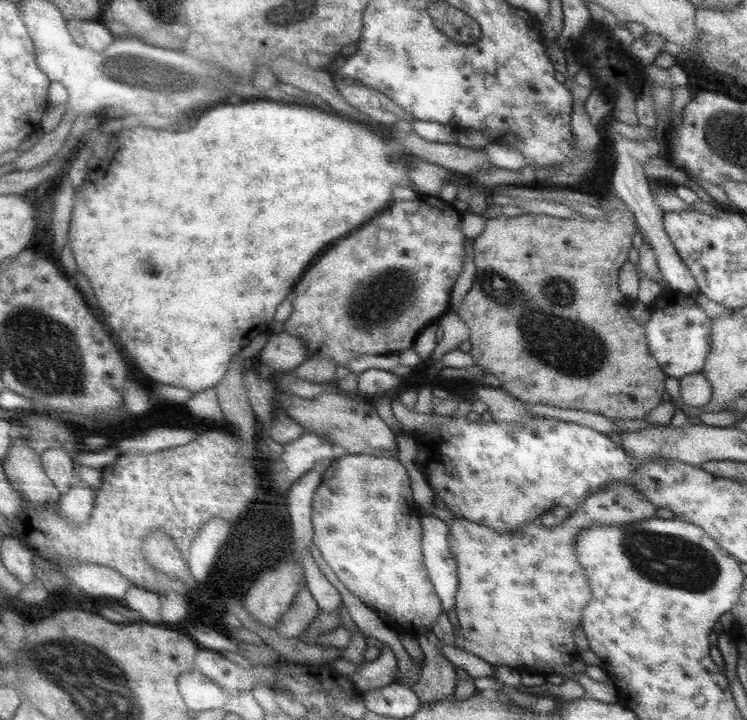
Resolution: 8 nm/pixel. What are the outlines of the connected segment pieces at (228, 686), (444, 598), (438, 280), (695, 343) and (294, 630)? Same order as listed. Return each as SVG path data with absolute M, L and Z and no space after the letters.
M200 648L195 658L195 669L214 681L227 694L240 695L251 691L254 682L263 681L266 686L275 682L275 673L266 673L264 667L257 666L244 670L230 661L225 654L210 649Z
M422 514L422 548L426 570L435 587L435 592L441 601L441 609L450 612L455 608L456 592L458 592L457 562L449 551L448 525L434 514Z
M418 194L414 201L395 200L389 208L386 208L379 215L377 214L372 220L369 220L364 228L356 230L352 238L340 240L334 248L330 248L318 262L316 270L314 266L301 276L299 282L295 284L290 296L293 309L288 319L282 324L282 330L299 338L307 348L307 358L331 358L337 366L346 367L353 359L363 354L380 354L380 355L398 355L405 350L410 350L417 339L419 333L426 328L433 320L448 312L451 308L451 294L466 260L466 236L462 233L462 212L453 206L451 201L445 201L439 196Z
M667 287L652 304L651 311L652 318L644 325L648 348L664 374L680 379L701 372L712 348L713 320L698 306L695 298Z
M302 588L294 596L289 610L274 627L276 634L288 639L300 637L310 627L310 623L316 619L318 610L318 604L314 601L312 593L308 591L308 588Z

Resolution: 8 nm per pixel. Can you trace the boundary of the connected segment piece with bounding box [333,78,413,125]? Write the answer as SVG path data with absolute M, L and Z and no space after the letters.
M334 78L333 81L341 97L370 120L382 125L394 125L400 121L412 124L412 116L404 112L399 104L382 94L382 91L362 85L360 82L346 84L344 79L334 80Z

